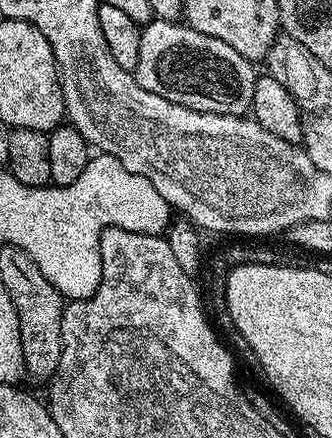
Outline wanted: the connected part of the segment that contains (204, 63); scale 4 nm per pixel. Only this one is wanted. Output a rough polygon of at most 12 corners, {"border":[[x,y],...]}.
{"border":[[183,21],[140,31],[138,84],[207,114],[247,115],[248,59]]}

